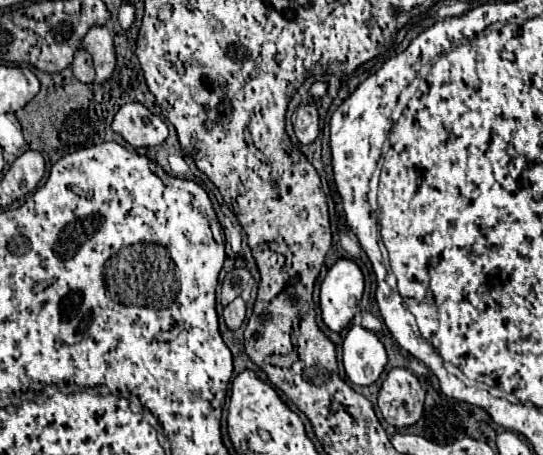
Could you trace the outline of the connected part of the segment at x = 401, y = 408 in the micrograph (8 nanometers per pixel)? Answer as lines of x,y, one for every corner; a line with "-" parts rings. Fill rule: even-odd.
401,367
387,373
383,387
379,391
379,409
385,421
397,429
415,425
423,415
425,393
419,379

